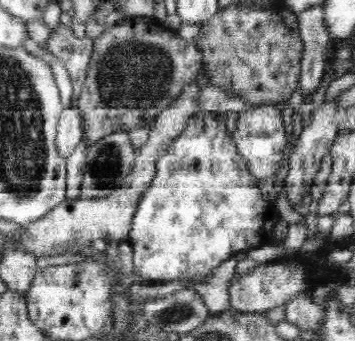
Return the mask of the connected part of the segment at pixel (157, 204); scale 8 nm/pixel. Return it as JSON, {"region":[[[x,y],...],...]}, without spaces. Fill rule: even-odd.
{"region":[[[199,111],[193,116],[189,116],[185,129],[182,130],[181,136],[177,136],[166,152],[157,160],[157,172],[154,173],[153,182],[149,188],[142,193],[141,200],[138,201],[137,210],[131,222],[130,238],[128,242],[133,247],[133,267],[137,278],[147,283],[183,280],[183,279],[200,279],[209,277],[211,272],[227,260],[235,257],[238,253],[248,252],[260,246],[270,245],[274,238],[273,228],[280,219],[279,213],[275,206],[261,197],[258,187],[258,177],[253,176],[250,172],[247,161],[237,150],[236,142],[231,140],[231,136],[225,130],[226,113],[217,114],[217,112]]]}

